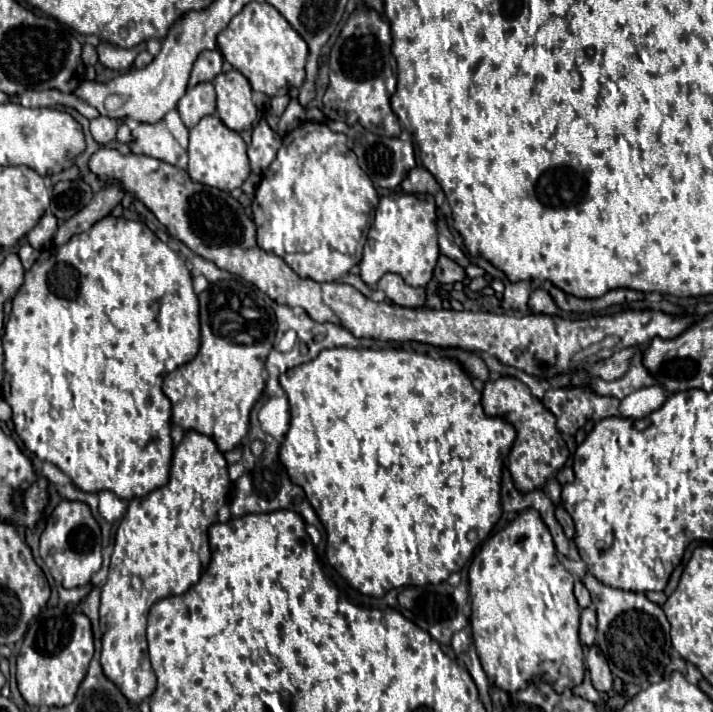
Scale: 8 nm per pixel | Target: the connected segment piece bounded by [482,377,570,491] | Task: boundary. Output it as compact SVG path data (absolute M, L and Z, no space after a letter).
M500 377L496 381L486 381L482 389L482 407L490 417L502 417L516 429L516 441L508 455L508 469L520 491L532 491L544 487L550 477L554 477L568 459L568 447L556 429L556 417L536 399L530 389L516 377Z

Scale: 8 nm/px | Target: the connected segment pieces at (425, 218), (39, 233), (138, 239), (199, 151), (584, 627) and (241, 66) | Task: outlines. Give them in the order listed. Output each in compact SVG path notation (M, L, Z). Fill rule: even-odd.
M400 195L400 197L382 197L374 223L368 231L364 245L364 257L360 261L360 279L374 287L384 273L396 273L406 279L412 287L426 287L432 279L440 249L438 249L438 231L436 231L436 205L434 197L430 201L420 201L418 195Z
M46 213L46 215L38 221L38 225L26 235L26 241L28 241L34 249L44 249L44 247L50 243L54 231L56 231L56 219L54 219L54 215L48 215L48 213Z
M104 217L92 229L74 235L68 243L44 249L32 269L26 273L26 279L18 293L14 295L14 307L4 327L2 337L4 347L4 383L2 397L12 407L12 421L18 437L24 441L28 451L32 451L40 461L54 463L64 471L72 483L86 493L112 491L120 499L134 499L148 495L156 487L162 487L168 481L170 461L172 461L172 439L170 439L170 401L162 393L164 377L176 367L192 361L200 349L200 319L198 319L198 297L192 289L192 275L186 263L162 243L144 223L124 221L124 217Z
M218 115L204 117L196 127L190 129L190 145L188 145L188 175L196 183L204 183L216 187L220 191L232 191L240 187L250 175L246 143L240 133L224 127Z
M592 607L582 609L580 617L580 641L584 647L592 647L596 639L596 611Z
M248 3L224 31L218 33L218 49L224 59L248 77L254 91L268 97L288 93L292 87L302 87L306 79L306 59L308 43L300 37L298 31L268 3Z

